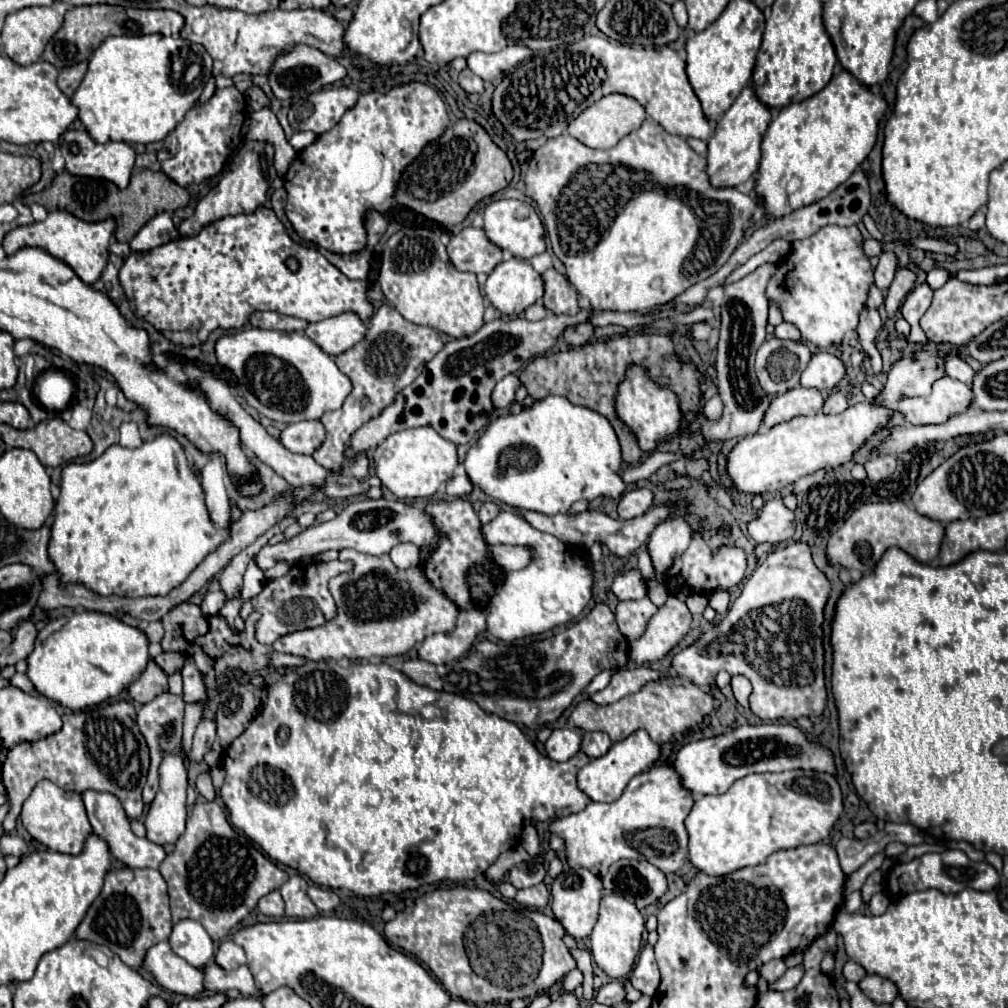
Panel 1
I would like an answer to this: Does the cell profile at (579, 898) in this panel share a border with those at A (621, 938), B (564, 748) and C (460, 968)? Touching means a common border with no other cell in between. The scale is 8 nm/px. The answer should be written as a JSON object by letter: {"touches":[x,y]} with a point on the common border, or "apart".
{"A":{"touches":[597,916]},"B":"apart","C":{"touches":[559,923]}}

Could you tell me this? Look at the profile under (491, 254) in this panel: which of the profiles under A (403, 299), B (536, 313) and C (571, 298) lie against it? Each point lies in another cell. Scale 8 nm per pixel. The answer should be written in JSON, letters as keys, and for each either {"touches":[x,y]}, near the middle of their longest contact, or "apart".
{"A":{"touches":[453,264]},"B":"apart","C":"apart"}

